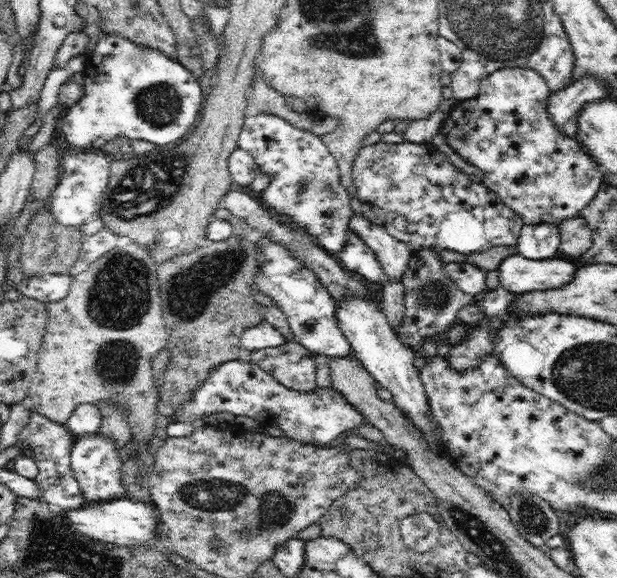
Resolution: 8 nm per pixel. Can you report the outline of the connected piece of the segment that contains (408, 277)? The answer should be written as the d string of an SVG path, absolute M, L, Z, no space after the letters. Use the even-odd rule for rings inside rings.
M422 249L412 252L408 267L401 277L404 284L405 314L395 331L404 344L410 346L416 354L422 350L422 343L444 333L446 329L460 322L458 309L474 301L474 296L462 292L454 280L444 270L446 263L438 258L434 249Z

